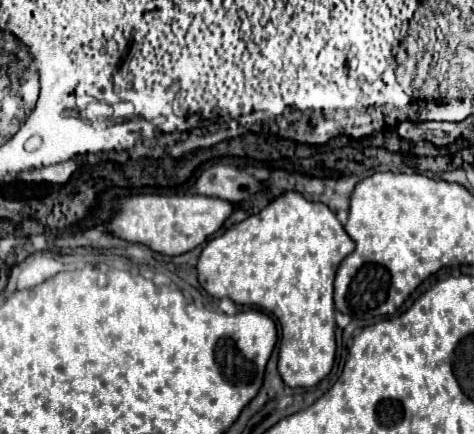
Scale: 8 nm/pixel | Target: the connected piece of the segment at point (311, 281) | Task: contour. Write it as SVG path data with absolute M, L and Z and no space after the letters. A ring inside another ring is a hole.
M284 192L258 214L252 214L238 224L232 224L224 234L214 236L206 242L196 266L198 282L214 298L232 298L236 304L258 306L274 314L282 326L278 372L288 386L310 388L318 384L334 364L334 274L338 264L352 250L352 238L346 234L336 214L324 202L308 200L300 192Z

